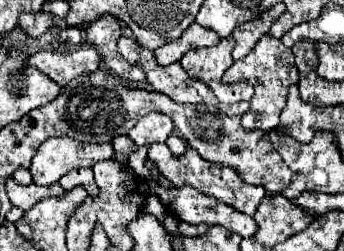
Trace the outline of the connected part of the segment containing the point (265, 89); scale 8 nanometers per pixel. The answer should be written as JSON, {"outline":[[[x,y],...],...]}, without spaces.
{"outline":[[[267,33],[265,37],[261,37],[261,41],[251,49],[251,53],[245,59],[235,61],[225,71],[223,83],[235,83],[235,81],[247,81],[247,83],[251,83],[255,87],[255,95],[251,99],[251,109],[241,117],[243,127],[245,129],[263,129],[263,131],[277,129],[281,109],[285,107],[287,89],[289,89],[289,85],[299,81],[293,51]]]}

